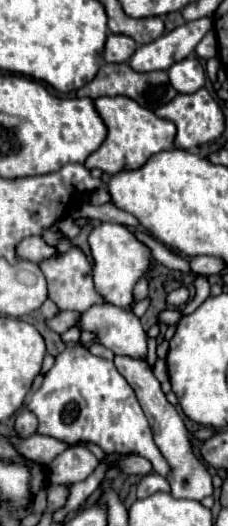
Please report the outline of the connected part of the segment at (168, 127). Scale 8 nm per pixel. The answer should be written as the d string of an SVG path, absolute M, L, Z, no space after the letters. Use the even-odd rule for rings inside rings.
M99 97L93 101L97 113L101 115L105 127L107 127L107 137L103 145L91 153L85 161L87 169L101 169L107 173L117 173L125 167L135 169L141 167L151 155L163 151L163 149L173 149L173 139L175 139L175 125L167 119L157 117L151 109L141 107L129 97Z

